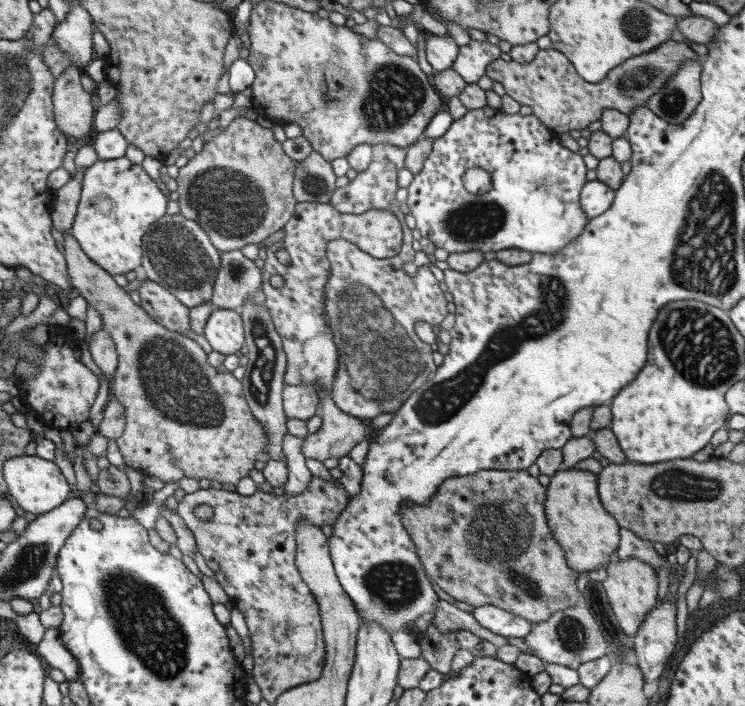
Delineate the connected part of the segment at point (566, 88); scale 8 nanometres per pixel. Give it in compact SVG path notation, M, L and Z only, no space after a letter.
M668 40L650 52L634 56L619 64L608 72L604 80L598 84L590 84L577 74L575 66L565 58L562 52L548 49L539 50L536 57L528 64L516 61L504 62L494 60L486 68L486 76L504 86L506 95L512 96L521 105L532 107L533 113L555 134L584 130L592 122L600 120L603 110L614 109L624 114L632 114L633 108L639 104L647 104L647 100L672 79L683 61L700 60L692 49L692 44L678 43Z

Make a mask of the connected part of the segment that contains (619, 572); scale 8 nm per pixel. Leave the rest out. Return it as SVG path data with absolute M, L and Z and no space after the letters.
M613 559L607 568L607 578L603 580L603 585L618 627L624 631L624 635L634 637L648 613L657 605L656 570L638 559L626 559L626 561Z

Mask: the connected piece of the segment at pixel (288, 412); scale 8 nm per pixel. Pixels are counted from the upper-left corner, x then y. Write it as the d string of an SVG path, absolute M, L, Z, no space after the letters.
M311 384L285 385L283 411L287 418L308 421L309 418L318 413L319 405L319 396Z

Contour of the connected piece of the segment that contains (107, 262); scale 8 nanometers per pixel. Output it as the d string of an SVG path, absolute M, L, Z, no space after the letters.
M128 158L98 161L83 172L81 195L71 235L78 241L86 256L111 275L139 271L143 259L143 236L150 226L166 215L169 199L158 184L144 171L142 165L133 164Z

